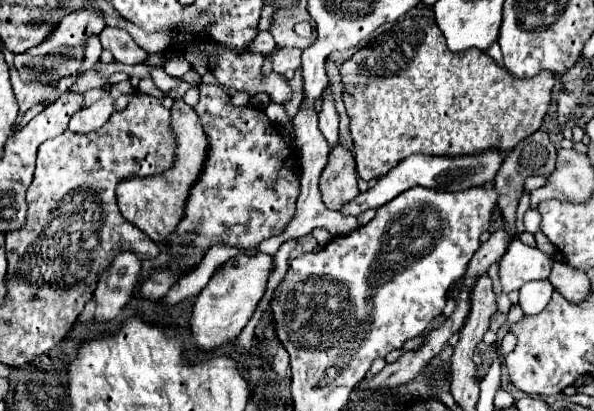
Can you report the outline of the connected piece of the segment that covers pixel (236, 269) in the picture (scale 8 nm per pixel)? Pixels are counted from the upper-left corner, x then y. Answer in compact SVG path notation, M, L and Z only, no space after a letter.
M240 253L238 257L224 263L224 267L200 291L192 307L190 333L194 345L200 351L216 351L220 345L226 345L240 335L240 331L244 329L258 301L264 295L270 271L272 271L272 259L268 255L246 257Z

